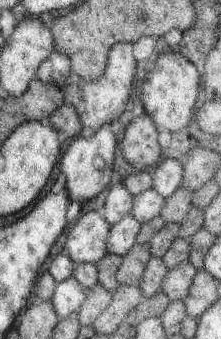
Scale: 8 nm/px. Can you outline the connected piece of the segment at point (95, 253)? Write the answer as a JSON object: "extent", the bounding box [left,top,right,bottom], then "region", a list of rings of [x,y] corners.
{"extent":[63,210,110,264],"region":[[[96,210],[80,215],[68,229],[63,253],[77,264],[95,264],[107,253],[105,239],[110,226]]]}

